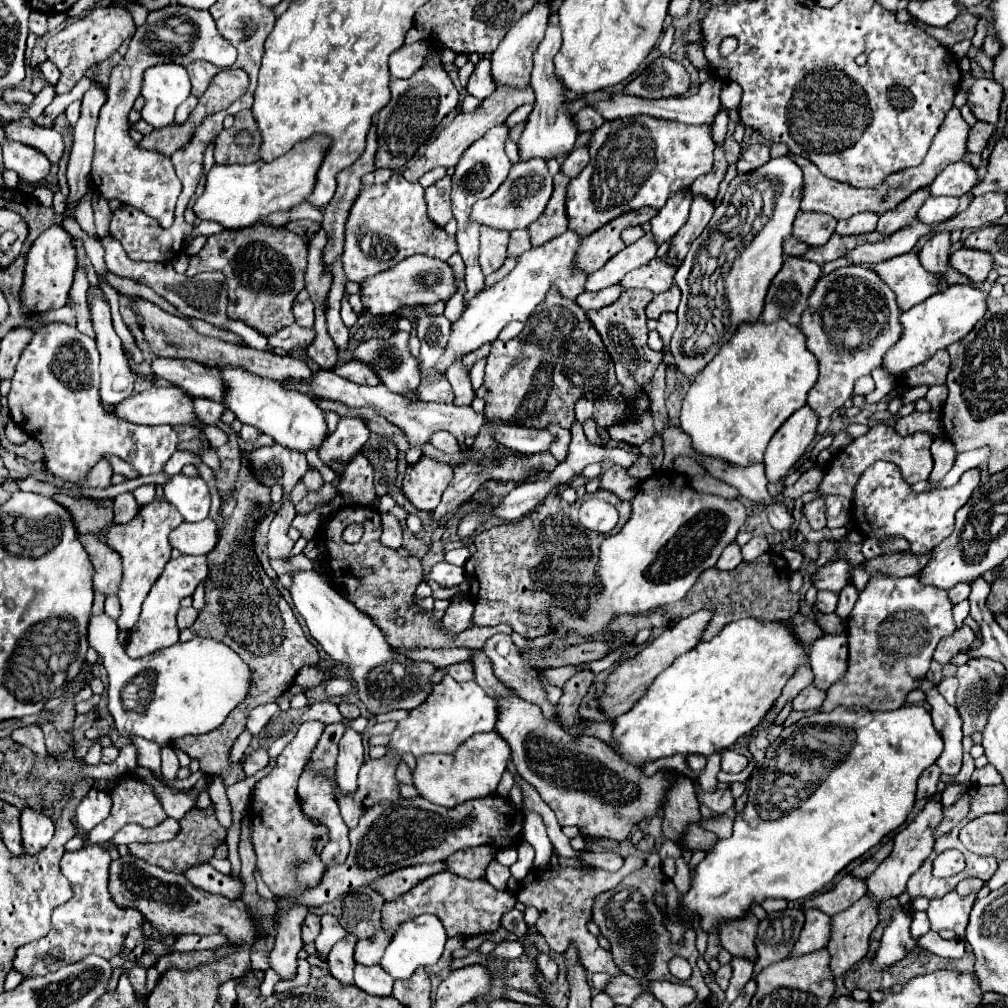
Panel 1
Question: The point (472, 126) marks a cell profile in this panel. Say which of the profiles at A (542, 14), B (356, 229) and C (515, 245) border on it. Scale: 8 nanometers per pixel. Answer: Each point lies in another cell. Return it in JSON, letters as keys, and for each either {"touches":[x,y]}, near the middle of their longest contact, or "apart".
{"A":{"touches":[513,86]},"B":{"touches":[408,179]},"C":"apart"}

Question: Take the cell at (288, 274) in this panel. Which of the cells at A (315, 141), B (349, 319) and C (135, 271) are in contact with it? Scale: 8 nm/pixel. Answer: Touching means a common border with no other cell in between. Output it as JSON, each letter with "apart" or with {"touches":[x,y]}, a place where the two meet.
{"A":{"touches":[239,228]},"B":"apart","C":{"touches":[227,300]}}

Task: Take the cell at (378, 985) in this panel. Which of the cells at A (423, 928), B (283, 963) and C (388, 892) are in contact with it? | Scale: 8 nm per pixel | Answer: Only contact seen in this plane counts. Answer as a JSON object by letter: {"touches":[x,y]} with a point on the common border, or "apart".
{"A":{"touches":[386,971]},"B":"apart","C":"apart"}

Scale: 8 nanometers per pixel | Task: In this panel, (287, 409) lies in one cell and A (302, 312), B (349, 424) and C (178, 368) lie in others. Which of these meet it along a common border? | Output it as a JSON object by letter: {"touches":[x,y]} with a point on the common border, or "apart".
{"A":"apart","B":{"touches":[323,441]},"C":{"touches":[225,385]}}

